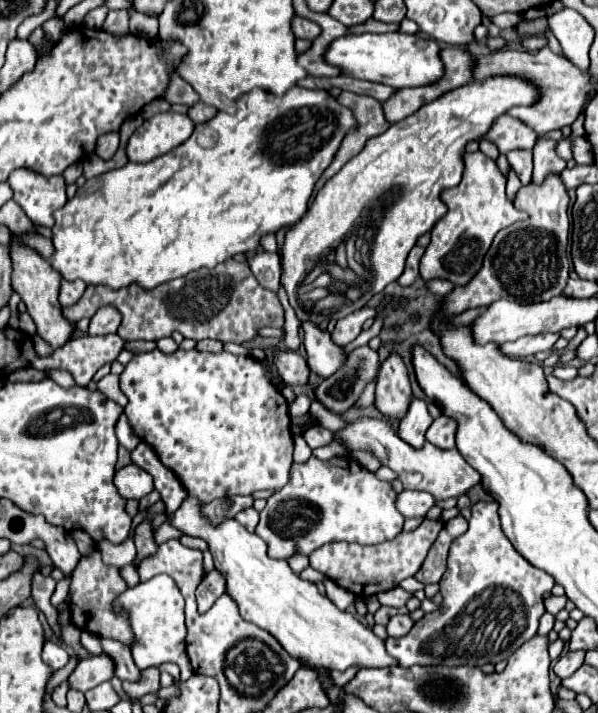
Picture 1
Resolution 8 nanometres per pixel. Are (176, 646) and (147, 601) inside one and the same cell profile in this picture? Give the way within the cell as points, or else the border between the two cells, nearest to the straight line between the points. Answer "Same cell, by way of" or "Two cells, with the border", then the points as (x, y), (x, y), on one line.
Same cell, by way of (150, 628)

